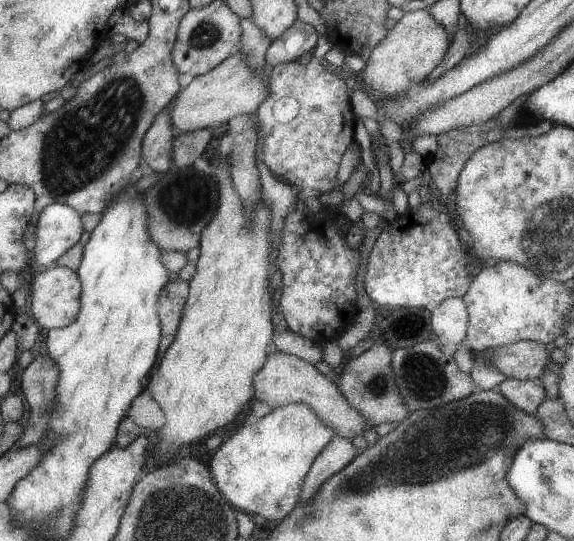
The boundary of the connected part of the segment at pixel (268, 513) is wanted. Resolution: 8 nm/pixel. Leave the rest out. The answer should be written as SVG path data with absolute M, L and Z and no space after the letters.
M290 403L273 408L267 415L254 424L244 425L233 432L221 443L209 461L210 474L213 476L215 489L235 510L246 514L260 515L267 521L279 521L293 510L299 502L302 483L314 463L314 459L325 449L327 441L333 437L334 428L327 426L315 415L315 412L304 403Z

